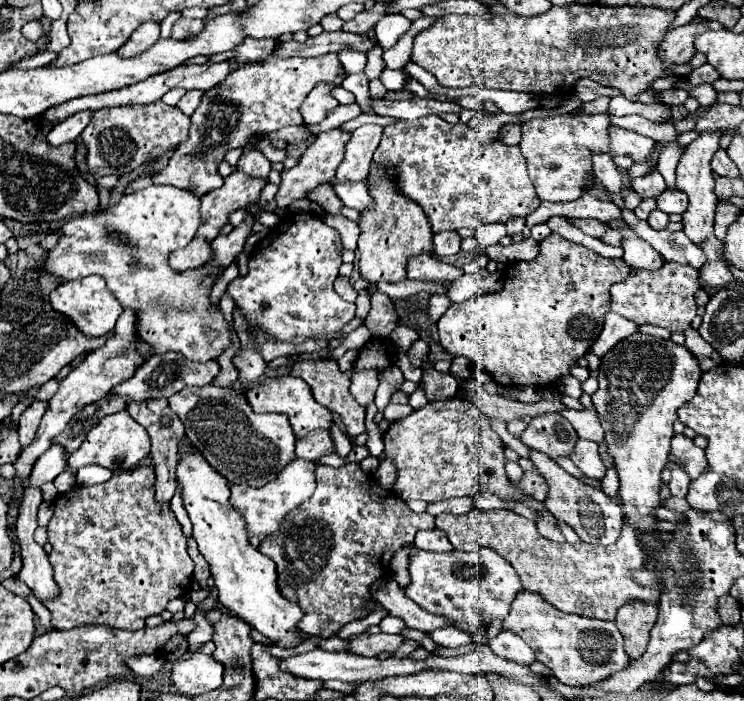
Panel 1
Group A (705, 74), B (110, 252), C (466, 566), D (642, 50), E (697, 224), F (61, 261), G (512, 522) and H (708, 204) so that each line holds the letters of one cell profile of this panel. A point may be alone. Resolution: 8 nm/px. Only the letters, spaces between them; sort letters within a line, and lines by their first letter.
A
B F
C
D
E H
G

